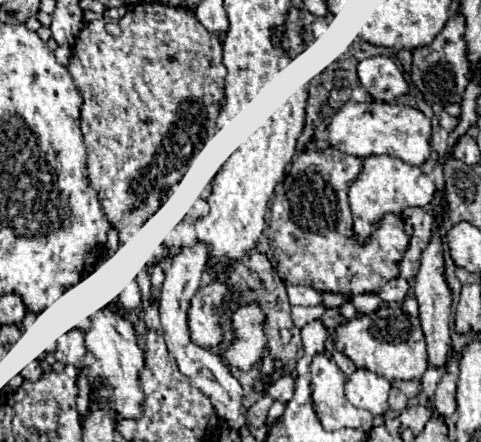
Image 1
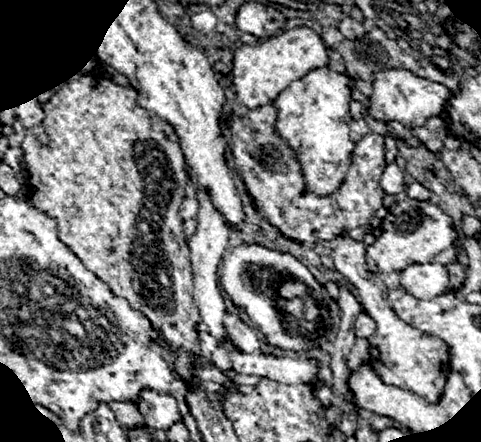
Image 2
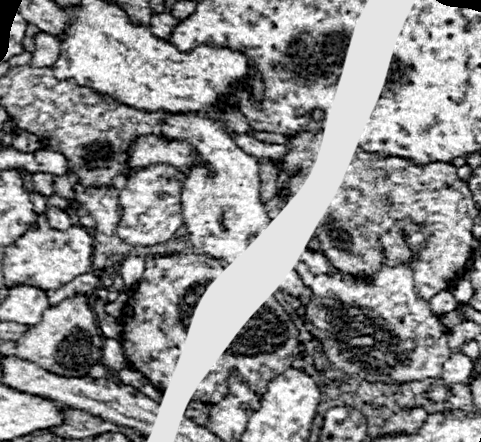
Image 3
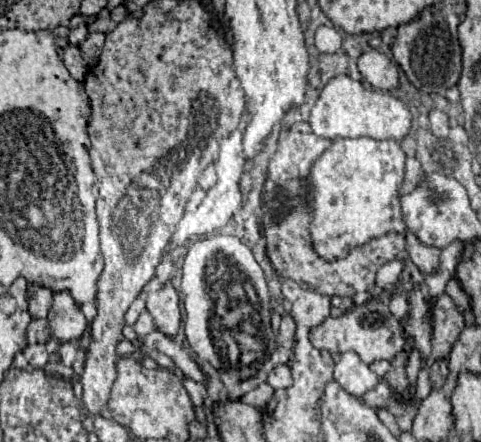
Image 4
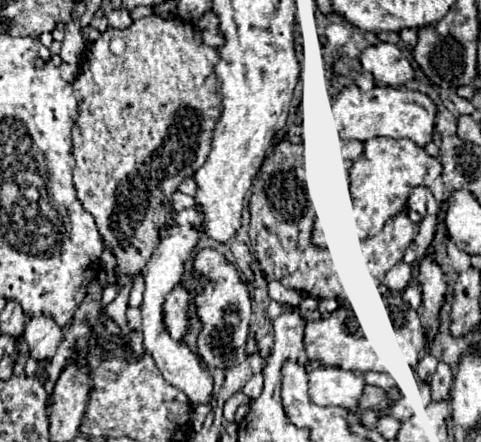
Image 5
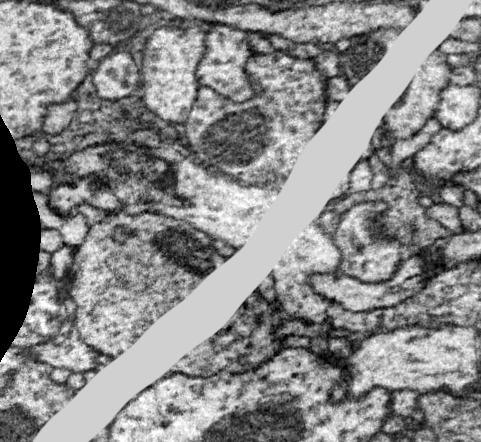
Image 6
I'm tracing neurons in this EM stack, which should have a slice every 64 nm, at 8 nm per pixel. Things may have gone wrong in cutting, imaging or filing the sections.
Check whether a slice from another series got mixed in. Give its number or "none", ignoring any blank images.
none

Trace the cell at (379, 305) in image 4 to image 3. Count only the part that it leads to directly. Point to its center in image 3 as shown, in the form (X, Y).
(66, 340)

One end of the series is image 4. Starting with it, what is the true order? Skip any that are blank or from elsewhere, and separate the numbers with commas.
4, 2, 5, 1, 6, 3

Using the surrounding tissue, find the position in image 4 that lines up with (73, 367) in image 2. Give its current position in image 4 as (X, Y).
(19, 240)

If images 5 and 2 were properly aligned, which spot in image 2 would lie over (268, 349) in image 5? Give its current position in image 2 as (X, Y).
(351, 293)

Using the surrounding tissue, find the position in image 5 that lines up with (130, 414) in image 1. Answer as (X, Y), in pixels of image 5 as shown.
(98, 410)

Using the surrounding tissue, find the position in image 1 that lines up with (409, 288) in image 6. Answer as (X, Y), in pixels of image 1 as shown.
(188, 357)

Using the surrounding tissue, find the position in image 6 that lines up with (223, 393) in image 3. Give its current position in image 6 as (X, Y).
(241, 70)

